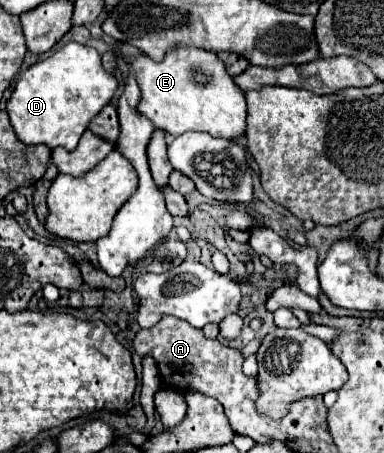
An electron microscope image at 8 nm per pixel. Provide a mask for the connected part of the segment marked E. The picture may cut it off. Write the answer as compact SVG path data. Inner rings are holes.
M180 45L168 49L162 61L154 61L148 55L134 55L128 67L140 87L142 101L138 101L136 109L140 115L148 117L156 129L162 129L174 137L182 135L184 131L206 131L224 139L244 135L244 93L234 85L216 53Z

